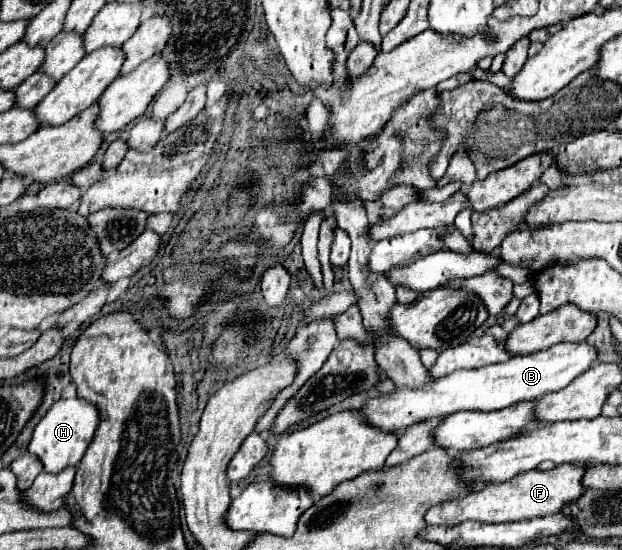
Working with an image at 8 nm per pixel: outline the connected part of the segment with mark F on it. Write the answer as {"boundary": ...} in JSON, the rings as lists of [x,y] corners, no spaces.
{"boundary":[[[558,464],[556,468],[548,472],[530,470],[514,476],[508,482],[500,484],[486,484],[482,490],[474,490],[464,498],[446,500],[442,504],[436,504],[426,512],[426,522],[448,522],[448,524],[434,524],[434,526],[454,526],[466,520],[480,520],[480,522],[514,522],[514,520],[526,520],[526,518],[538,518],[538,516],[550,516],[558,514],[564,508],[568,508],[572,502],[580,498],[584,492],[582,476],[586,472],[588,464]]]}

